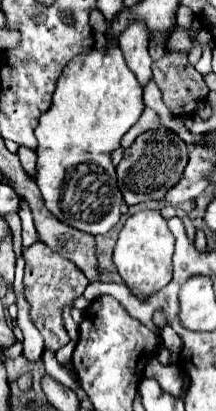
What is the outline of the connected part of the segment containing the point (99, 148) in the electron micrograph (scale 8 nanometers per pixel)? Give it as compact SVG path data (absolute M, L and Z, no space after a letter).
M109 38L107 50L79 54L63 68L53 104L41 114L35 130L39 142L37 186L53 216L93 236L107 234L117 224L123 196L117 188L111 150L119 148L123 134L143 110L143 88L127 68L117 38Z

